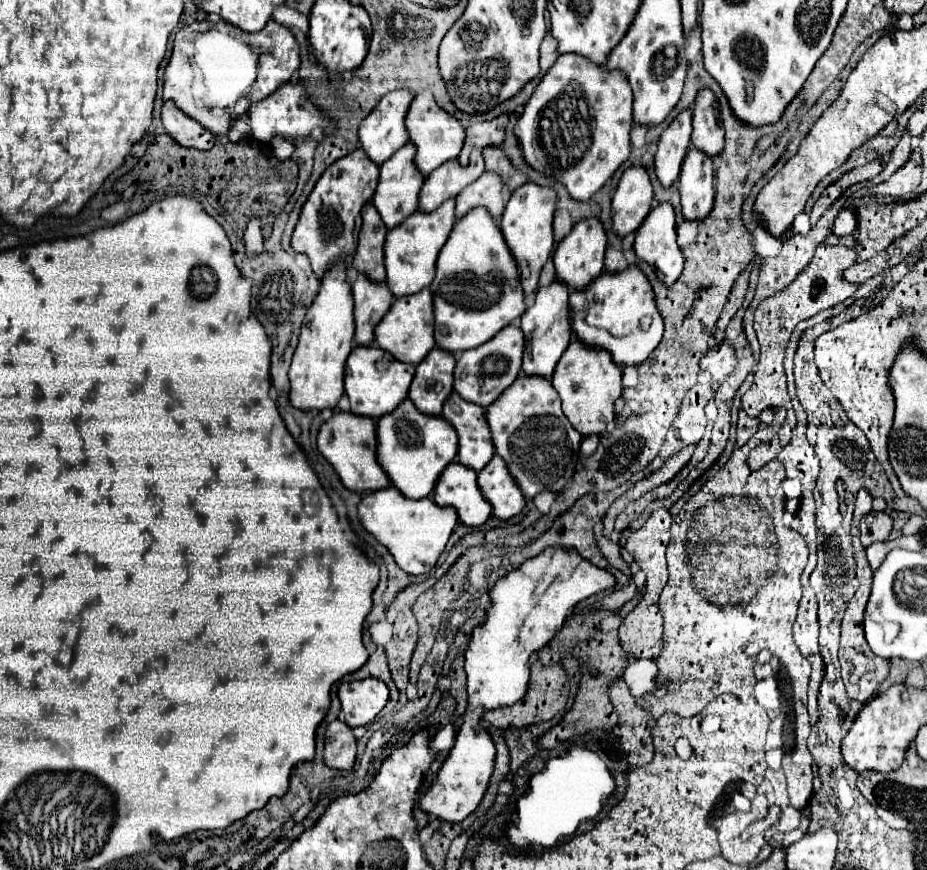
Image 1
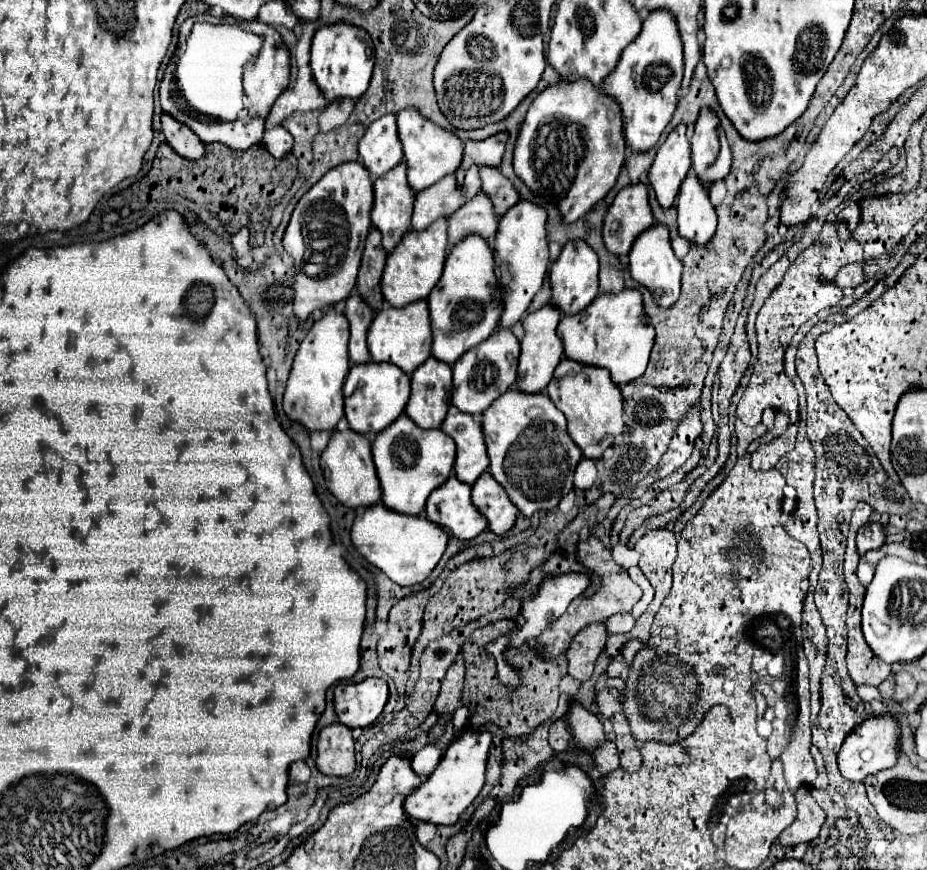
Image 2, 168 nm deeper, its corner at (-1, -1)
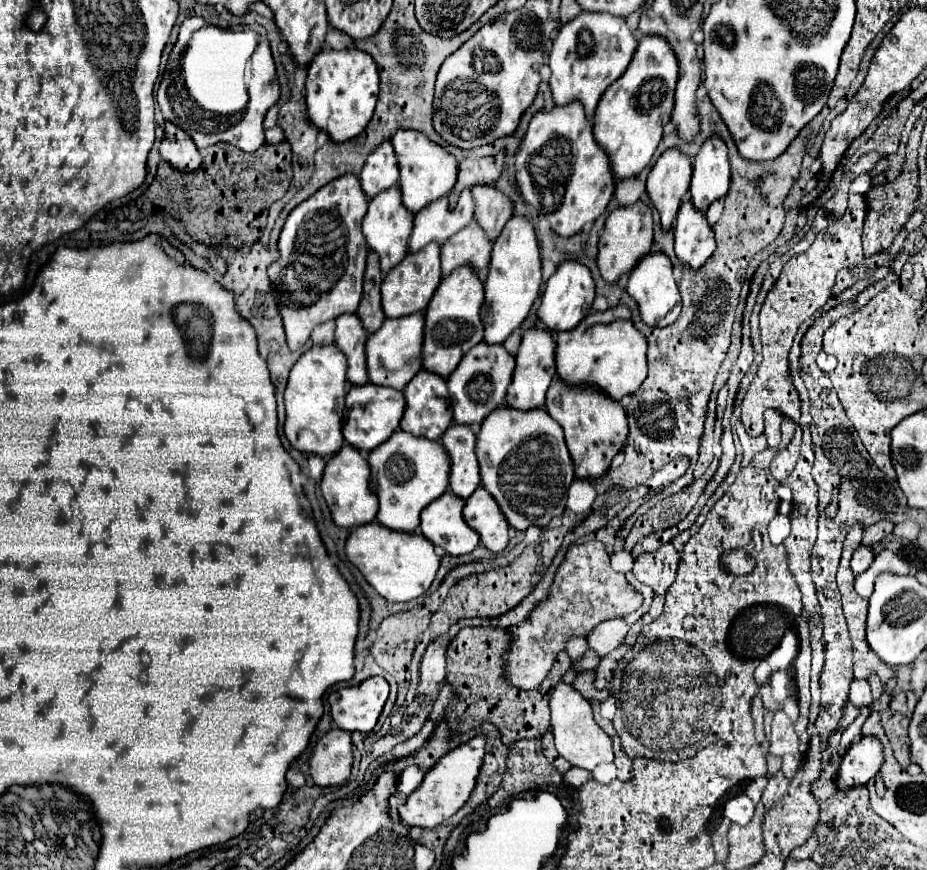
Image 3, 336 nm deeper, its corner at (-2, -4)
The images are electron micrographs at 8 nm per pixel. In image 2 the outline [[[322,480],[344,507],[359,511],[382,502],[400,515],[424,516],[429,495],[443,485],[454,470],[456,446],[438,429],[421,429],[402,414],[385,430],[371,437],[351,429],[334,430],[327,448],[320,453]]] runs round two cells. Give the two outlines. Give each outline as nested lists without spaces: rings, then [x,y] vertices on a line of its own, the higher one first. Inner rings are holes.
[[[402,414],[385,430],[373,435],[372,458],[382,491],[382,506],[400,515],[424,516],[429,495],[443,485],[454,470],[456,446],[438,429],[421,429]]]
[[[351,429],[334,430],[320,457],[322,480],[329,487],[326,491],[344,507],[359,511],[382,502],[382,491],[372,458],[371,437],[357,434]]]

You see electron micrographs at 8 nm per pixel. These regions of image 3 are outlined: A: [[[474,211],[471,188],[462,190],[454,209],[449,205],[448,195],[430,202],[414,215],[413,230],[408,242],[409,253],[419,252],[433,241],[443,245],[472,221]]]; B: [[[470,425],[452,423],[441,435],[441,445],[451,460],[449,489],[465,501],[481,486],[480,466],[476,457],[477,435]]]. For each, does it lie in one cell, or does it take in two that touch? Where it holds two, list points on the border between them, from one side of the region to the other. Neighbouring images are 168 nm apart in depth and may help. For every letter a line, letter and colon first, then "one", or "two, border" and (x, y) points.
A: one
B: one

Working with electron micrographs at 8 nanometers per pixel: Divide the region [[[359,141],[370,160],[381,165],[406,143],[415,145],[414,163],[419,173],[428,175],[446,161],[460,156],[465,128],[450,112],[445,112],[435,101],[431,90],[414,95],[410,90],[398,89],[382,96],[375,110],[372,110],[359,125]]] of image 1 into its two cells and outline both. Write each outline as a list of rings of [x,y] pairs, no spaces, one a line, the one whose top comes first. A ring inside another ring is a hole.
[[[398,89],[382,96],[378,101],[375,110],[372,110],[361,125],[359,125],[359,141],[370,160],[381,165],[393,156],[398,149],[409,143],[410,137],[407,135],[406,115],[410,108],[410,103],[414,100],[414,93],[407,89]]]
[[[426,89],[414,95],[406,115],[406,128],[410,137],[409,143],[415,145],[414,163],[419,173],[423,175],[433,173],[444,162],[453,161],[460,156],[465,141],[465,128],[453,114],[445,112],[442,106],[439,106],[431,90]]]

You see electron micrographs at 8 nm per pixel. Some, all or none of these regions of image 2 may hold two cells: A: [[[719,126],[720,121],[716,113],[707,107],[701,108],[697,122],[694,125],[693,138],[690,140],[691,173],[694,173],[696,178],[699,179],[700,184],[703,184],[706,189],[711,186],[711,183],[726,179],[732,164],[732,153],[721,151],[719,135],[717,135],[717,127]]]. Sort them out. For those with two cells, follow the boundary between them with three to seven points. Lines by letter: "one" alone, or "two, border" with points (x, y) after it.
A: one

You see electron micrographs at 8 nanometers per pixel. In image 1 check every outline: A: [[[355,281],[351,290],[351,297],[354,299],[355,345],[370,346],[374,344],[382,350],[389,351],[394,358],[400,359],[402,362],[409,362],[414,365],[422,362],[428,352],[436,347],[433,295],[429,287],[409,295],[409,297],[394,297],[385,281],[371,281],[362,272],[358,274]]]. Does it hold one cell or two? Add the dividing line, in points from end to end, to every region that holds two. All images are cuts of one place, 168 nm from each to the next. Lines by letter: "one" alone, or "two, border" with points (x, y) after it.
A: two, border (395, 297), (373, 329), (374, 343)

